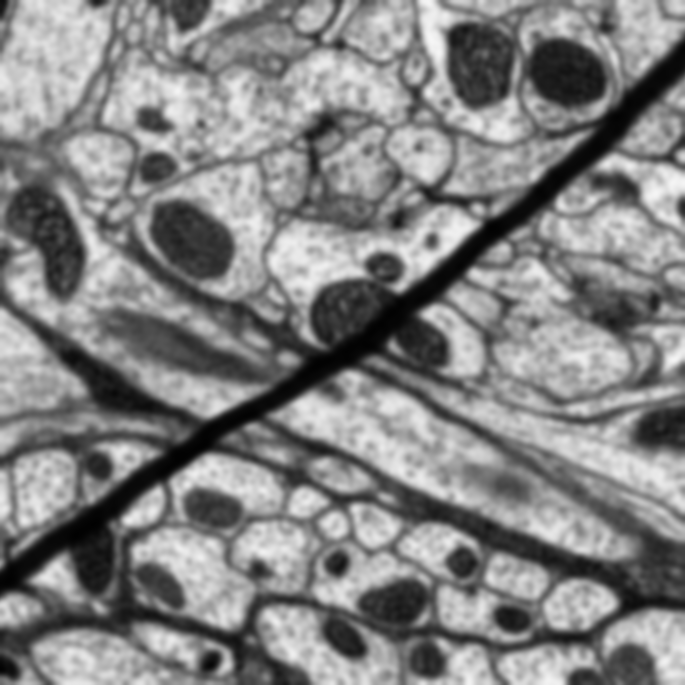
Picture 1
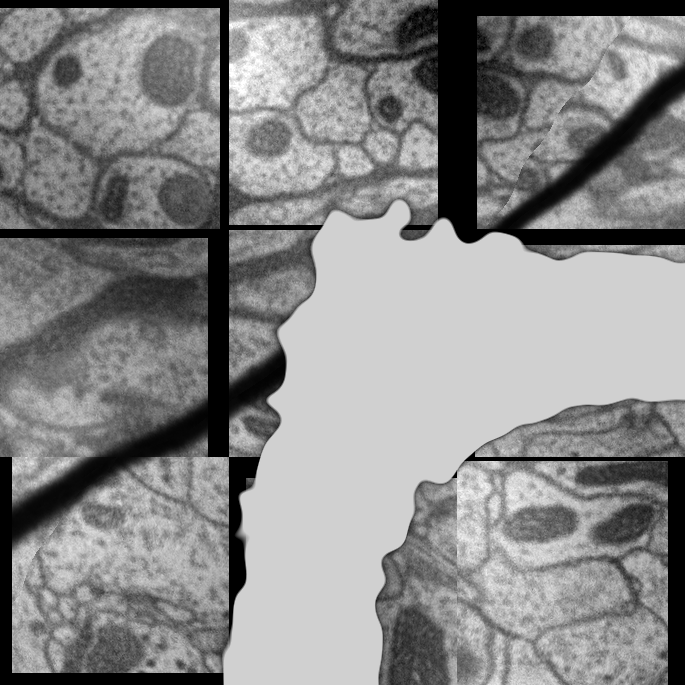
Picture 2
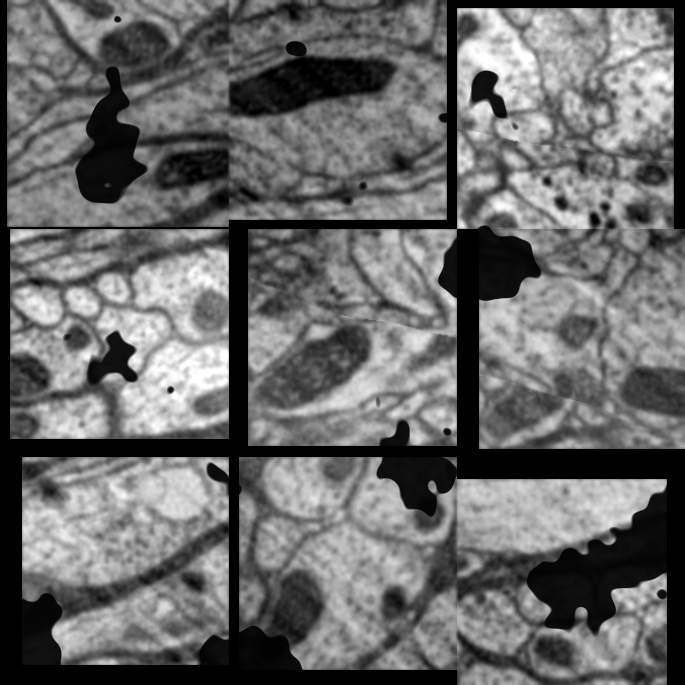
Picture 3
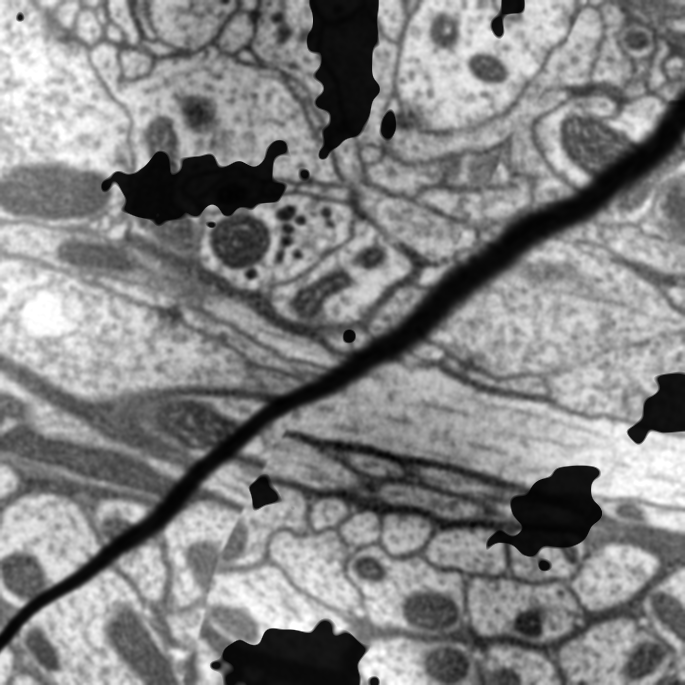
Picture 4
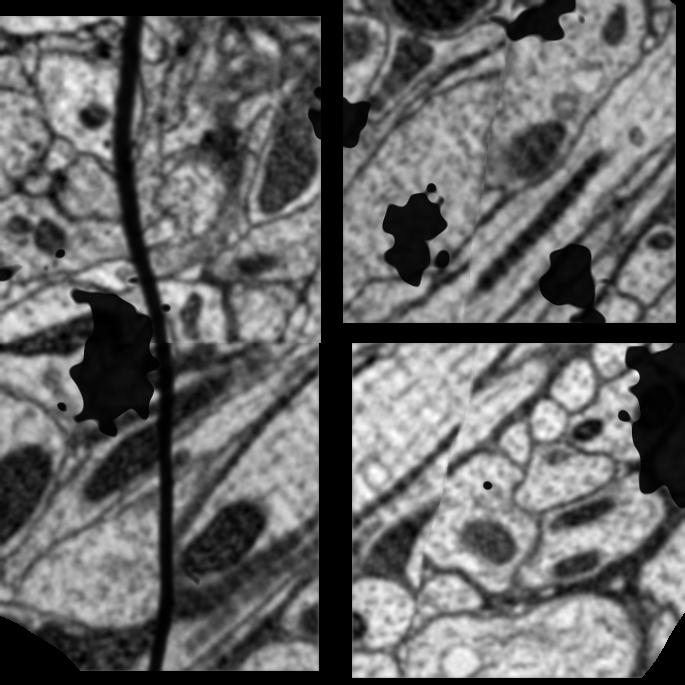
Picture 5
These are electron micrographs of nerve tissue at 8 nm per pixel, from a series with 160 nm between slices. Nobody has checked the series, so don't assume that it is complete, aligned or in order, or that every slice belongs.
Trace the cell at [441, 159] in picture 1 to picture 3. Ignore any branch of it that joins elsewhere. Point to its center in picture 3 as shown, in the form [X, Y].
[523, 132]

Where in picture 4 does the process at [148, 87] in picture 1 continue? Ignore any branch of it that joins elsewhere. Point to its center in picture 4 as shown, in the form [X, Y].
[205, 111]

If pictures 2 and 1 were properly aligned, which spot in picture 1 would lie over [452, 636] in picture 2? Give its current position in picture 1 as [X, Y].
[511, 106]

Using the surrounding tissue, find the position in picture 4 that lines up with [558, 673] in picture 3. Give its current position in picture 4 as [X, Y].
[543, 628]

